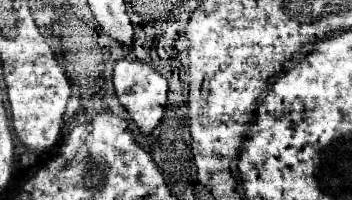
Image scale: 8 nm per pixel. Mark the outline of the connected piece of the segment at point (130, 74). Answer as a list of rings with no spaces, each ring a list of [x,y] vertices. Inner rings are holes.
[[[122,58],[114,66],[114,90],[116,90],[120,106],[130,114],[130,118],[136,122],[140,132],[144,136],[148,136],[164,116],[168,82],[154,68],[150,68],[148,64],[134,62],[130,58]]]

